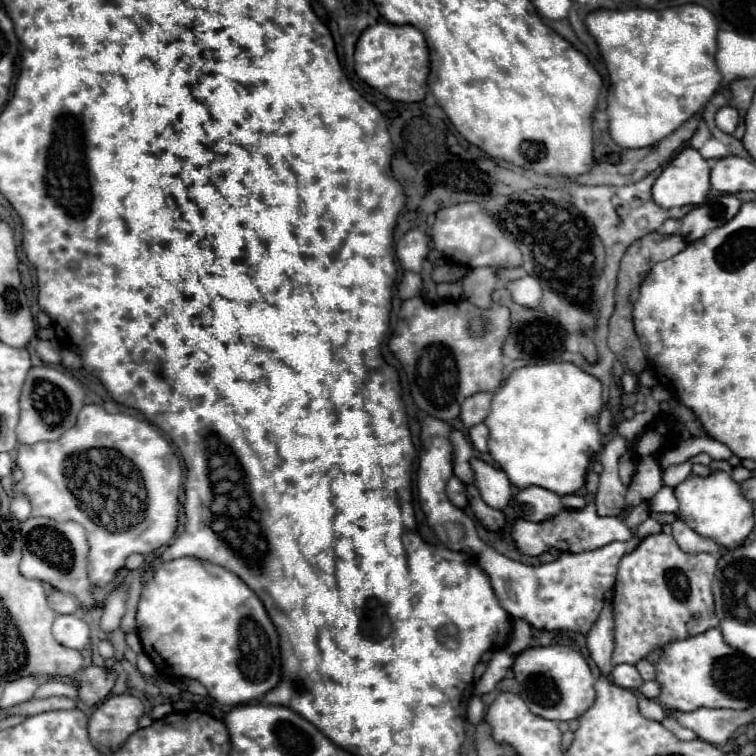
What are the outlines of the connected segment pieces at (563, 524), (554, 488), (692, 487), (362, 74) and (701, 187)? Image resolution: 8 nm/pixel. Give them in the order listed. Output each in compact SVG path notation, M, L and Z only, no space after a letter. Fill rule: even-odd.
M585 494L585 508L581 510L571 510L571 508L563 508L559 510L551 520L545 522L527 522L527 520L515 520L509 526L509 536L515 544L515 548L525 554L525 556L541 556L543 552L549 552L551 548L561 548L563 552L591 552L591 550L599 550L615 540L629 540L631 536L651 536L651 534L659 534L661 532L661 524L653 518L647 518L637 532L629 530L621 518L605 518L597 514L595 508L595 496L593 494Z
M547 362L517 368L491 400L491 412L485 418L485 426L489 428L489 452L517 488L535 484L559 496L577 494L585 486L587 468L601 446L597 420L603 406L601 382L571 362Z
M717 470L707 478L689 476L685 482L675 486L675 494L679 498L677 516L689 528L699 532L699 536L707 536L709 540L715 540L719 546L727 550L739 548L755 526L753 504L743 498L739 484L733 482L731 476L723 470Z
M377 22L367 28L355 46L355 74L383 96L397 102L421 102L427 96L429 48L415 26Z
M687 146L683 148L661 172L661 176L653 184L653 200L661 208L673 208L673 206L685 206L693 204L699 206L707 200L709 192L709 174L711 174L711 164L699 154L699 150Z

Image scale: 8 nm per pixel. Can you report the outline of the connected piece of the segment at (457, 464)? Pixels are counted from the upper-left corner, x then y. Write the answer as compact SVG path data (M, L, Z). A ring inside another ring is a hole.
M451 430L449 440L453 444L453 472L455 472L455 476L461 478L463 482L471 482L473 480L473 470L469 466L469 458L473 456L471 442L459 430Z

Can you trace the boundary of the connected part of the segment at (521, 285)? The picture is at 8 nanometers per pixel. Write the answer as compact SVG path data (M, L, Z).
M523 276L517 280L509 280L509 282L505 282L505 288L511 292L511 298L517 304L529 306L529 308L539 308L541 284L539 284L539 280L535 280L535 276Z

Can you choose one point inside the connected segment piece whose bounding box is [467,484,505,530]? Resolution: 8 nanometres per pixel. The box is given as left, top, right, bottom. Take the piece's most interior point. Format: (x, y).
(490, 518)

